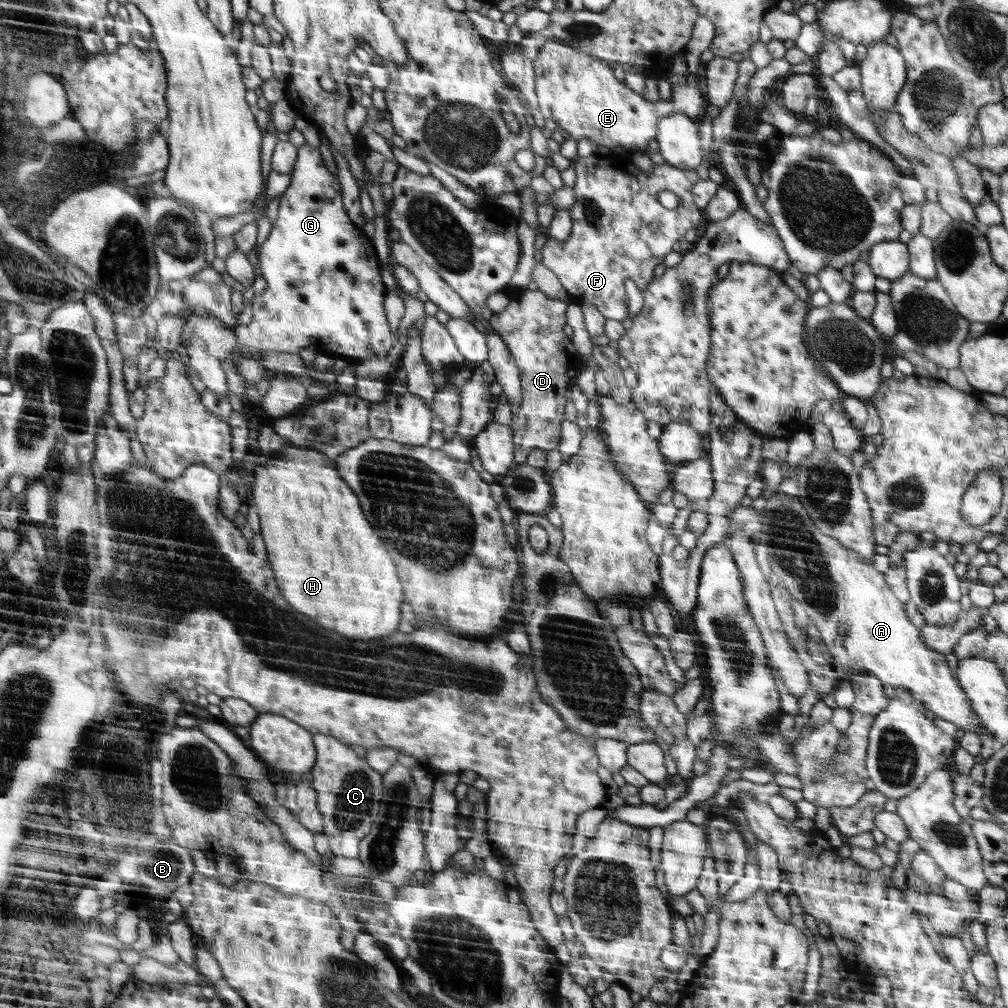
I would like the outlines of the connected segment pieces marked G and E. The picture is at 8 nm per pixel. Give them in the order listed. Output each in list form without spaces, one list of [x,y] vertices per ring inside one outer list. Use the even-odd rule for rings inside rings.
[[[307,143],[297,149],[297,160],[290,176],[290,185],[281,194],[276,224],[258,249],[259,264],[256,267],[266,280],[267,288],[252,300],[251,322],[231,327],[237,342],[237,359],[233,361],[236,370],[248,384],[257,385],[264,377],[265,369],[261,363],[263,350],[298,355],[302,348],[312,346],[318,355],[332,360],[346,358],[356,362],[384,358],[394,344],[382,304],[386,286],[380,276],[373,240],[366,238],[362,230],[350,222],[342,206],[338,178],[326,170],[320,150]]]
[[[551,37],[542,46],[539,57],[533,61],[535,73],[535,92],[538,108],[544,118],[552,119],[558,128],[568,132],[575,141],[584,138],[596,143],[602,151],[613,151],[622,147],[630,153],[637,150],[646,150],[650,141],[655,140],[658,122],[673,113],[687,115],[690,119],[701,120],[704,117],[704,97],[701,82],[688,80],[686,84],[671,86],[670,100],[646,100],[640,94],[635,94],[625,83],[616,79],[612,65],[595,56],[577,51],[574,47],[562,44]]]

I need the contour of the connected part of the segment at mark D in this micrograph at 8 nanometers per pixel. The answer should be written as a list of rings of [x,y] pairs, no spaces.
[[[524,290],[518,300],[511,300],[509,305],[499,313],[493,313],[488,328],[497,332],[509,348],[512,358],[514,358],[516,367],[519,370],[521,378],[522,404],[519,410],[513,414],[510,424],[515,429],[515,463],[524,464],[527,462],[528,453],[532,449],[554,450],[561,441],[560,422],[562,422],[562,412],[564,412],[564,390],[566,386],[576,378],[578,368],[582,368],[582,358],[570,339],[564,333],[564,326],[567,324],[565,312],[570,301],[561,301],[541,290]]]

